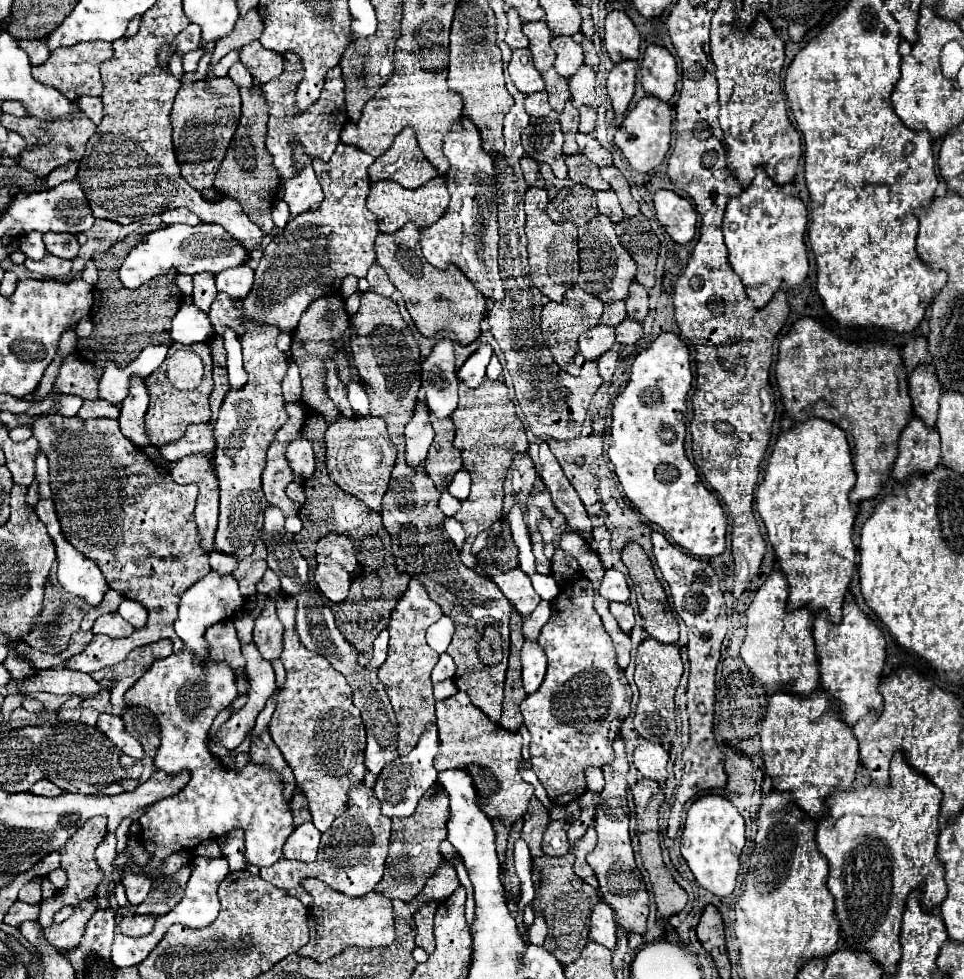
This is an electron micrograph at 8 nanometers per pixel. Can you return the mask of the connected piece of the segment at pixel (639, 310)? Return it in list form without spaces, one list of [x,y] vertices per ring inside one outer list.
[[[636,281],[630,285],[630,295],[626,299],[626,311],[628,311],[628,317],[634,321],[642,321],[648,315],[648,293]]]

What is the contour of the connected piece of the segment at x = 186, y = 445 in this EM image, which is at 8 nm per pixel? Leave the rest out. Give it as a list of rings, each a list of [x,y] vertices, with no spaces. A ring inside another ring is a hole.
[[[210,423],[206,425],[190,425],[186,429],[186,435],[170,445],[164,445],[158,449],[164,459],[168,461],[180,461],[186,455],[194,453],[212,453],[214,451],[214,433]]]

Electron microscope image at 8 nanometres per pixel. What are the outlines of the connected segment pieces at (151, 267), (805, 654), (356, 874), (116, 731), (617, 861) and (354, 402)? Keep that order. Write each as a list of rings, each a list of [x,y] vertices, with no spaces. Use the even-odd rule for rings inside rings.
[[[200,223],[194,227],[192,225],[168,225],[146,237],[146,259],[148,261],[128,261],[128,269],[120,269],[120,281],[128,289],[138,289],[152,277],[168,269],[176,269],[178,273],[186,273],[186,275],[176,277],[176,285],[188,297],[192,295],[190,275],[202,273],[202,271],[210,271],[216,275],[228,267],[244,265],[248,257],[250,257],[250,251],[244,245],[240,245],[234,237],[230,237],[226,229],[222,229],[222,225],[208,225],[208,223]]]
[[[772,571],[766,583],[756,591],[750,607],[746,609],[748,627],[746,627],[746,639],[740,647],[740,657],[768,693],[782,691],[806,697],[814,689],[818,689],[820,679],[816,645],[812,639],[814,615],[808,609],[788,611],[786,599],[788,599],[786,577],[782,577],[780,571]]]
[[[364,783],[356,785],[348,793],[348,809],[344,815],[336,817],[334,825],[322,835],[320,851],[314,863],[302,863],[302,861],[290,861],[280,859],[272,867],[258,867],[248,865],[246,869],[250,873],[258,873],[268,883],[288,891],[299,899],[307,908],[311,907],[311,898],[304,895],[302,881],[306,877],[316,877],[324,881],[328,887],[332,887],[338,893],[344,893],[348,897],[362,897],[370,891],[374,891],[376,883],[382,879],[384,873],[384,861],[388,857],[388,845],[390,845],[390,825],[392,819],[382,815],[380,801],[374,797],[374,791],[366,787]]]
[[[102,713],[100,719],[98,719],[98,729],[110,737],[110,741],[114,745],[118,745],[124,755],[130,755],[134,759],[144,759],[146,753],[144,753],[144,747],[140,745],[138,739],[134,739],[126,727],[124,727],[124,721],[120,717],[114,717],[114,715],[108,715],[108,713]]]
[[[620,739],[614,741],[614,761],[606,763],[602,767],[606,785],[600,793],[600,803],[596,805],[594,815],[594,829],[598,831],[598,843],[592,853],[588,853],[586,861],[594,869],[598,881],[600,881],[600,893],[602,899],[614,909],[620,927],[624,927],[626,933],[644,933],[646,931],[646,917],[648,917],[648,893],[642,879],[642,873],[638,871],[632,855],[630,835],[628,835],[628,803],[626,803],[626,775],[628,775],[628,761],[624,743]]]
[[[350,381],[346,387],[348,387],[348,399],[350,399],[350,405],[352,405],[354,413],[360,415],[360,417],[368,415],[370,405],[368,405],[368,397],[366,397],[366,391],[360,385],[360,381]]]

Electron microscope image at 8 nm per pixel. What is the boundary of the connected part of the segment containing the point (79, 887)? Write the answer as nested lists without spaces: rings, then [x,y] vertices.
[[[92,817],[84,823],[84,827],[80,827],[74,837],[70,841],[66,841],[66,845],[62,845],[60,849],[60,855],[62,855],[62,869],[66,871],[68,875],[68,883],[64,889],[57,891],[51,898],[43,899],[41,902],[40,915],[41,923],[49,923],[50,914],[45,915],[44,912],[51,912],[55,914],[63,907],[71,906],[77,907],[84,901],[84,899],[90,899],[96,891],[96,887],[104,881],[104,871],[98,867],[96,859],[94,859],[94,851],[96,847],[102,843],[102,839],[106,837],[106,817]]]

